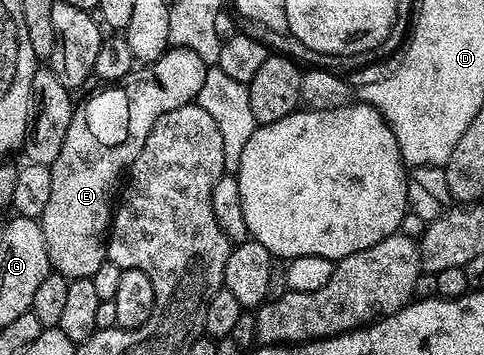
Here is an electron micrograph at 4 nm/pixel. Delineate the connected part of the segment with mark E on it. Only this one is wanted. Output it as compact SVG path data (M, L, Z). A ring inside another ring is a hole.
M171 46L155 62L150 63L149 68L136 69L122 82L99 88L103 90L97 91L88 102L75 106L69 132L65 132L65 144L61 144L61 152L50 167L53 189L41 219L45 248L48 249L48 258L54 273L63 274L68 280L91 278L97 268L101 268L101 264L107 261L107 240L113 217L113 203L125 175L130 171L133 160L141 156L141 148L145 148L145 140L149 140L149 132L155 121L165 112L173 112L173 108L189 106L196 101L208 67L209 63L201 60L197 52Z

